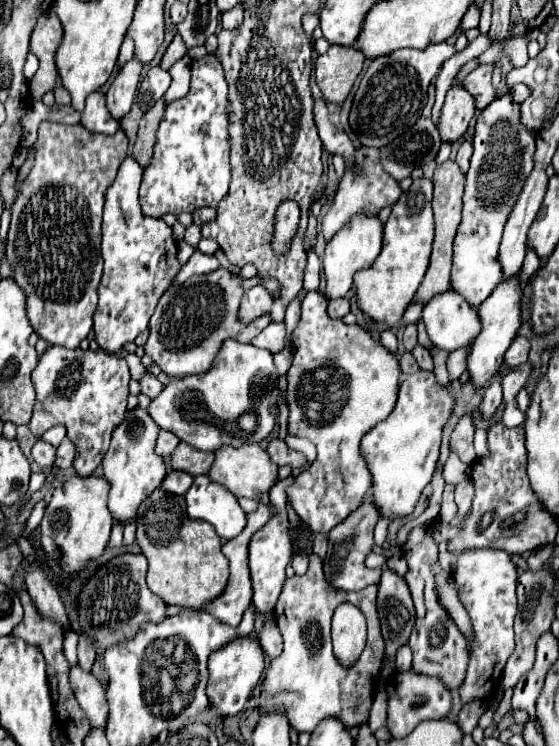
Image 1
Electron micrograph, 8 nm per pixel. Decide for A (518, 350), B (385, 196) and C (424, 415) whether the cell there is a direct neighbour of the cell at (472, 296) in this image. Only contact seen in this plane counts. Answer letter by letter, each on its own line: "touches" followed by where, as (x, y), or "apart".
A: apart
B: apart
C: apart

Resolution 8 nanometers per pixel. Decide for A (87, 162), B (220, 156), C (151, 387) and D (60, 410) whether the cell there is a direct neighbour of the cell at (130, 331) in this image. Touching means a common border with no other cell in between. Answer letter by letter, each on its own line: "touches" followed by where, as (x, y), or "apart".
A: touches (100, 243)
B: touches (140, 201)
C: apart
D: touches (110, 353)

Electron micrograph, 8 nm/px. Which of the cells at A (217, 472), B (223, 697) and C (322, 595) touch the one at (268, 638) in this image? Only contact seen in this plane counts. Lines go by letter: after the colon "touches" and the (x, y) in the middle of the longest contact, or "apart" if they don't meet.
A: apart
B: touches (259, 644)
C: touches (281, 637)

